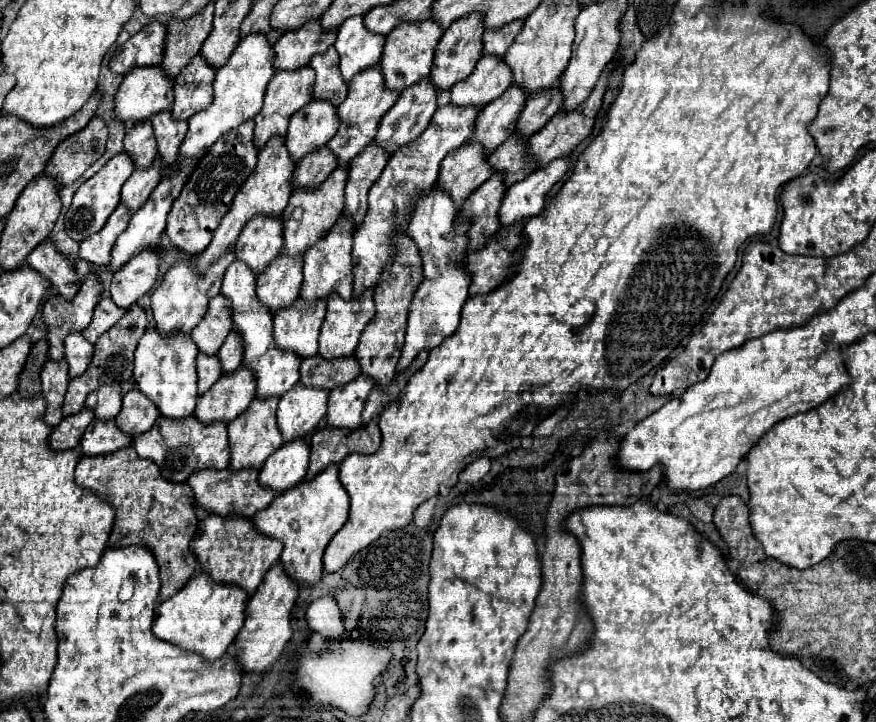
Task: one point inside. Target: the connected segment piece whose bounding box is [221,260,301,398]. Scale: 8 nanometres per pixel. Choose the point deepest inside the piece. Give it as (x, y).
(277, 371)

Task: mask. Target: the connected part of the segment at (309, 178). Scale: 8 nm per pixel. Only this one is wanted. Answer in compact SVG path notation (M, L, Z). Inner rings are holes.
M321 146L319 150L309 152L305 158L301 158L301 162L297 162L297 170L293 174L293 184L295 184L295 188L315 188L335 168L337 168L335 154L327 146Z

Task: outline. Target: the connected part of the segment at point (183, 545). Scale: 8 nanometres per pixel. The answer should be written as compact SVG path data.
M133 446L121 448L101 456L83 456L75 470L75 482L81 488L89 488L115 508L117 520L109 536L109 548L123 548L131 544L143 544L153 550L161 574L159 602L179 592L185 582L199 570L199 562L189 548L189 542L197 530L193 490L181 482L167 482L161 476L159 466L141 458Z

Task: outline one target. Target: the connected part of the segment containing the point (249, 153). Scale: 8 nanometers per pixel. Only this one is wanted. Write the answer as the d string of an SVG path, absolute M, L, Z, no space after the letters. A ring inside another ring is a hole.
M247 120L241 126L233 128L229 134L225 134L225 138L219 138L209 148L205 158L199 160L189 182L181 190L179 198L173 202L173 208L167 216L165 232L179 250L193 256L193 254L203 252L209 246L213 232L219 226L221 218L227 214L235 192L241 188L241 184L247 180L247 176L253 172L253 168L257 164L257 148L253 144L253 128L255 128L255 122Z

